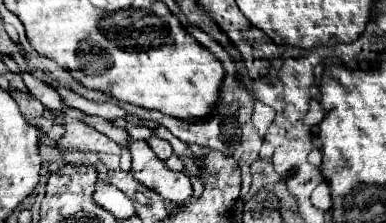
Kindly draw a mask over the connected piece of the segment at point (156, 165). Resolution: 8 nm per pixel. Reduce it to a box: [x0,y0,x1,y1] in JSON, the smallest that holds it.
[128,138,192,206]

